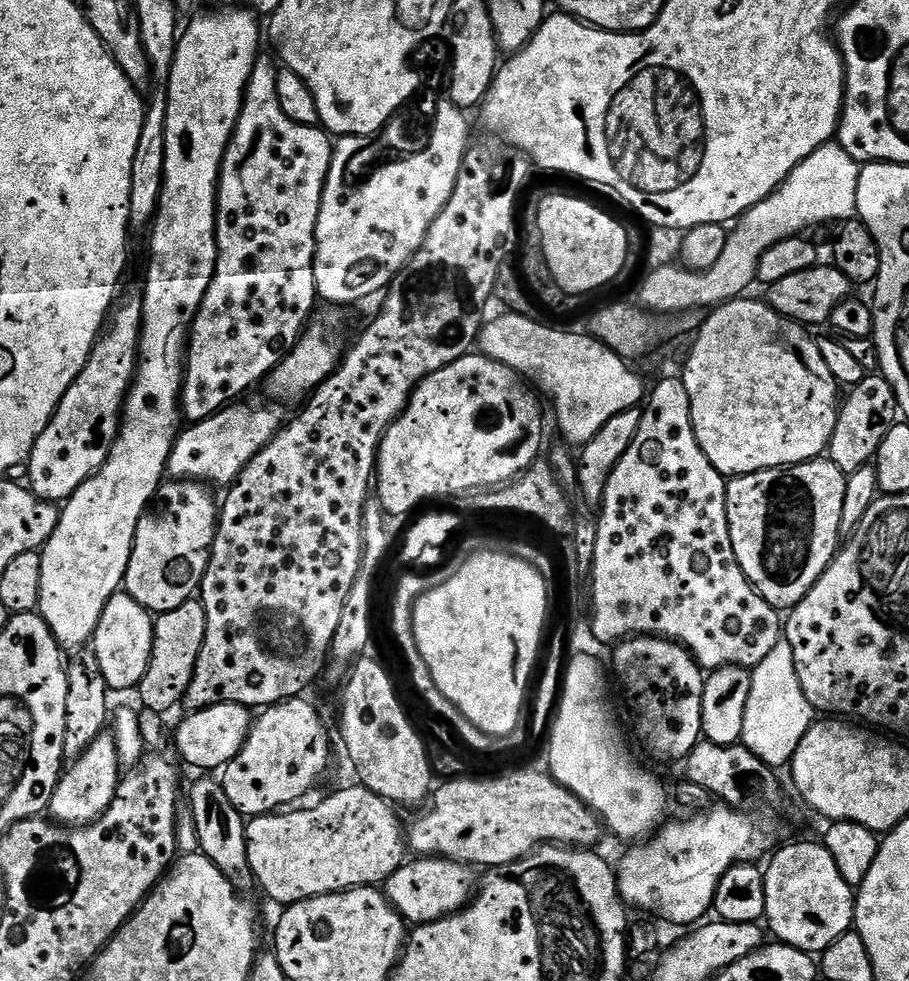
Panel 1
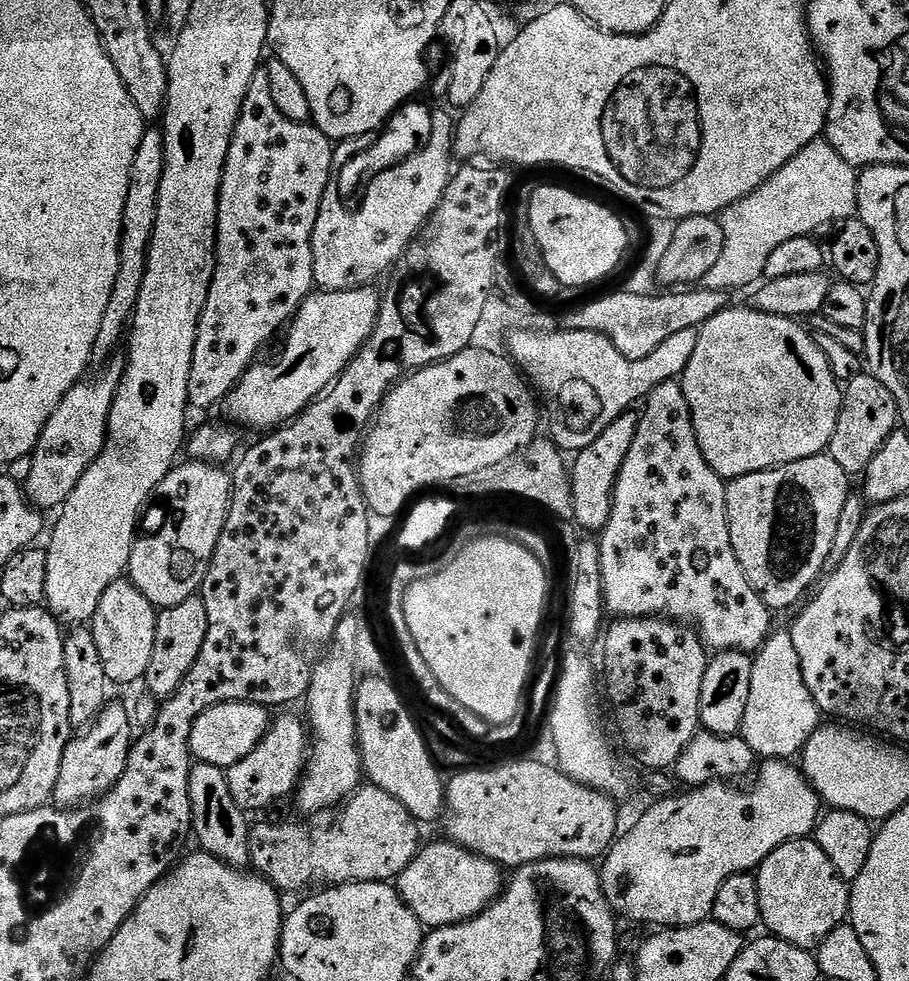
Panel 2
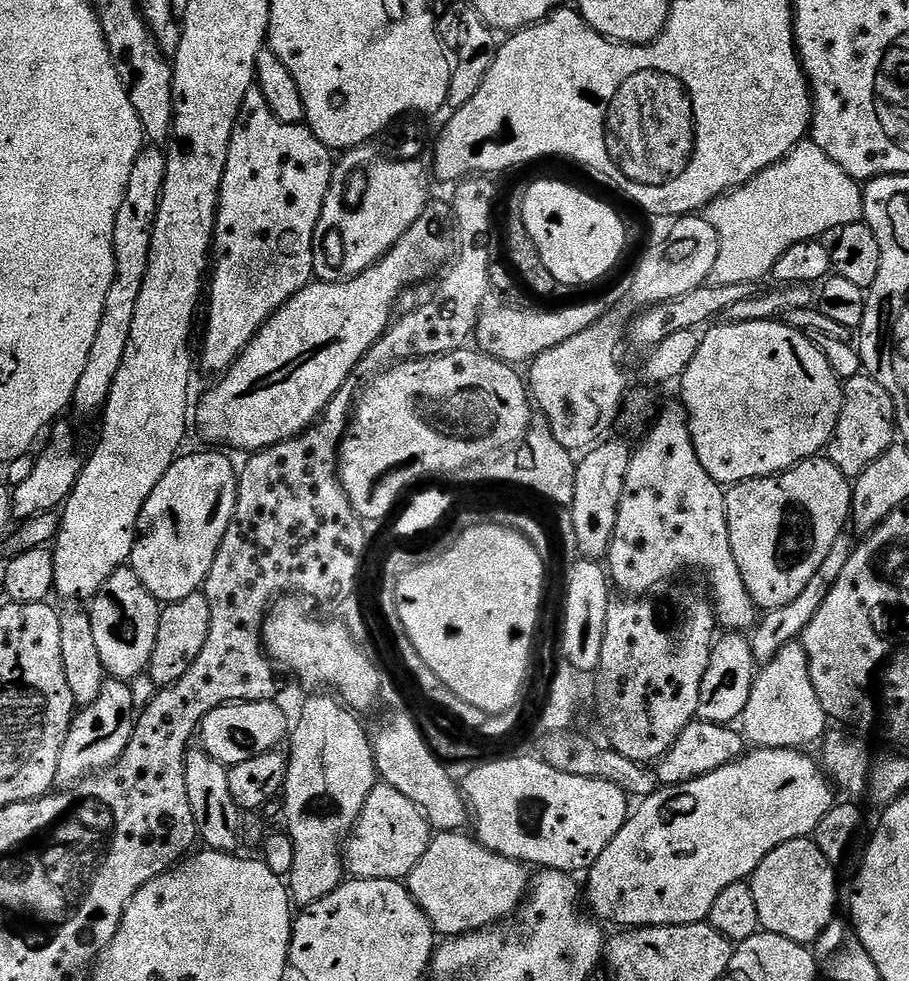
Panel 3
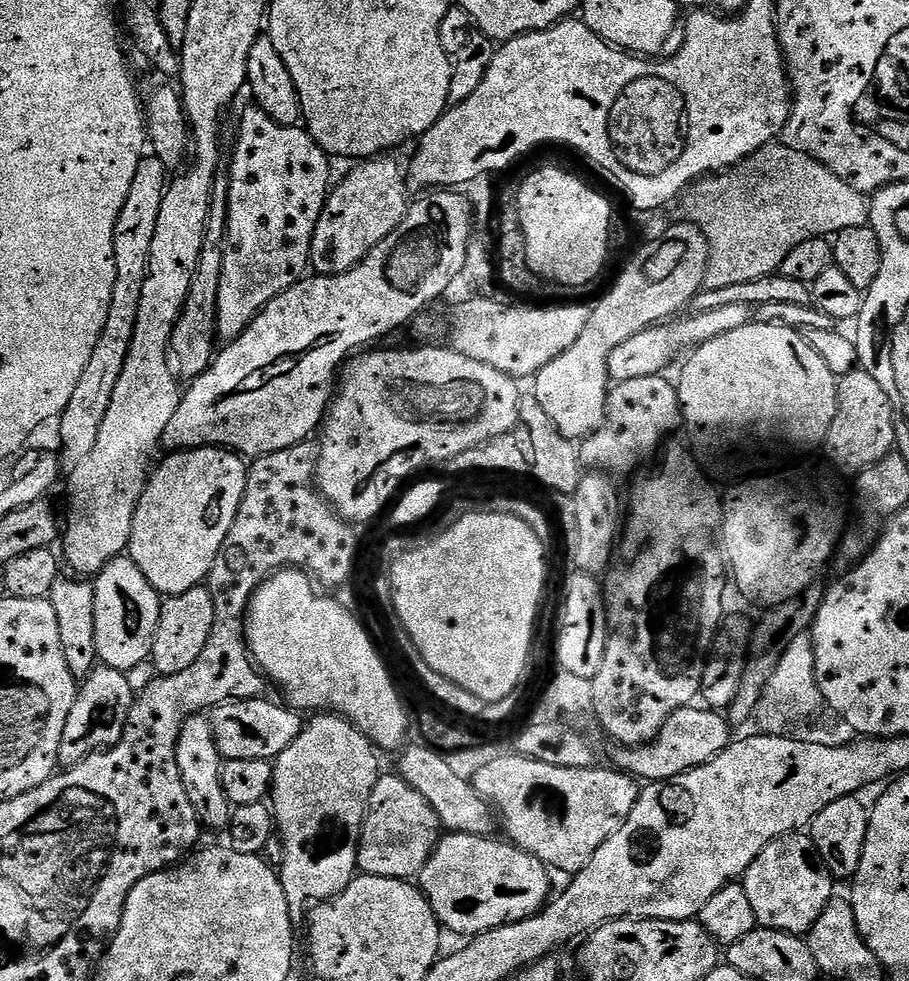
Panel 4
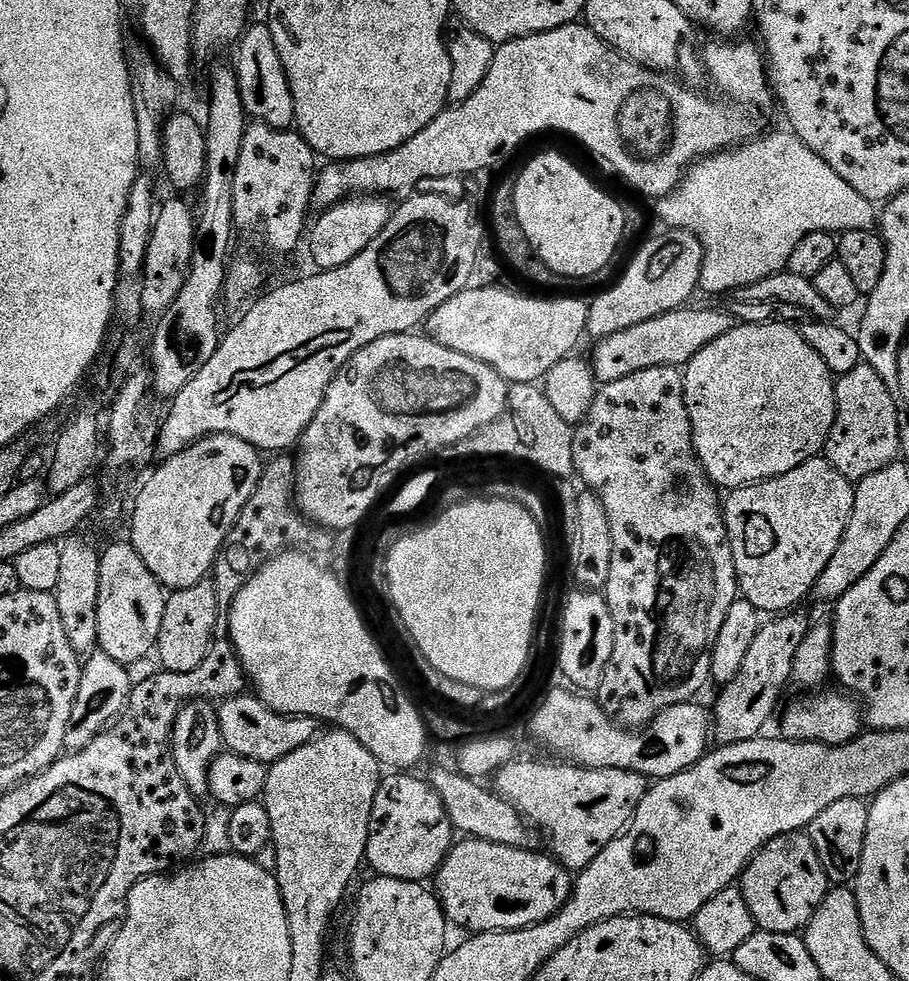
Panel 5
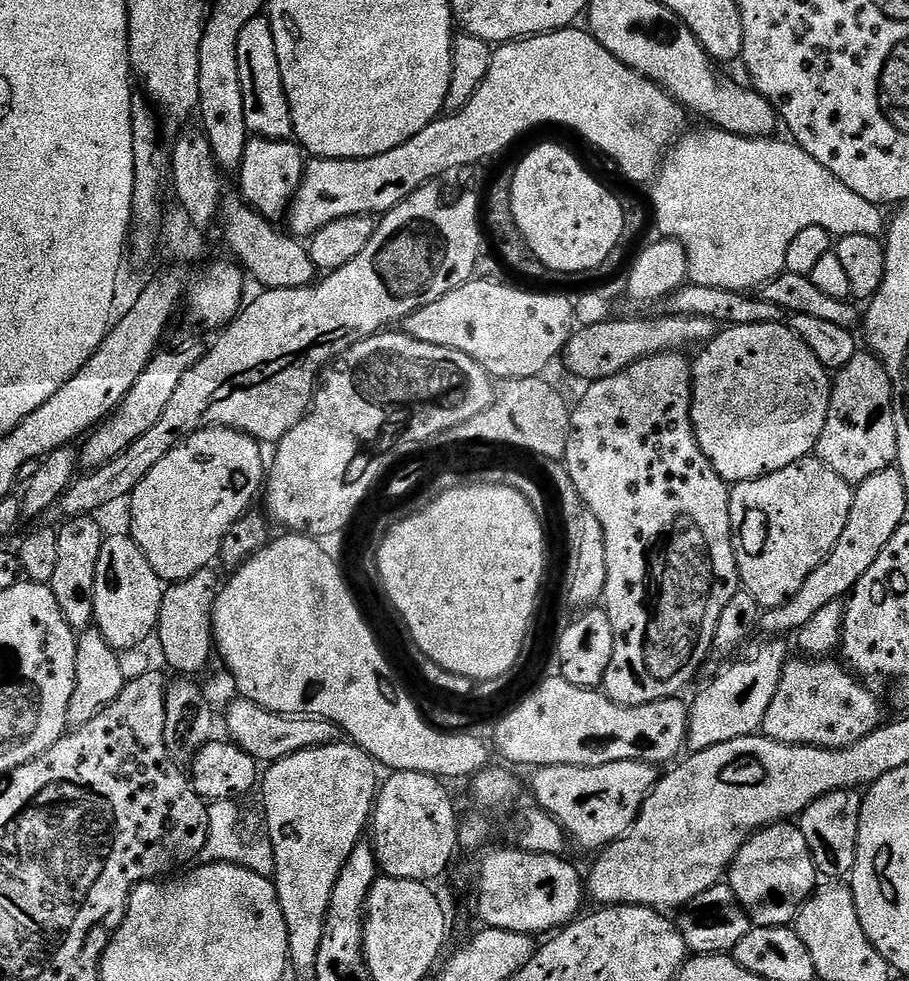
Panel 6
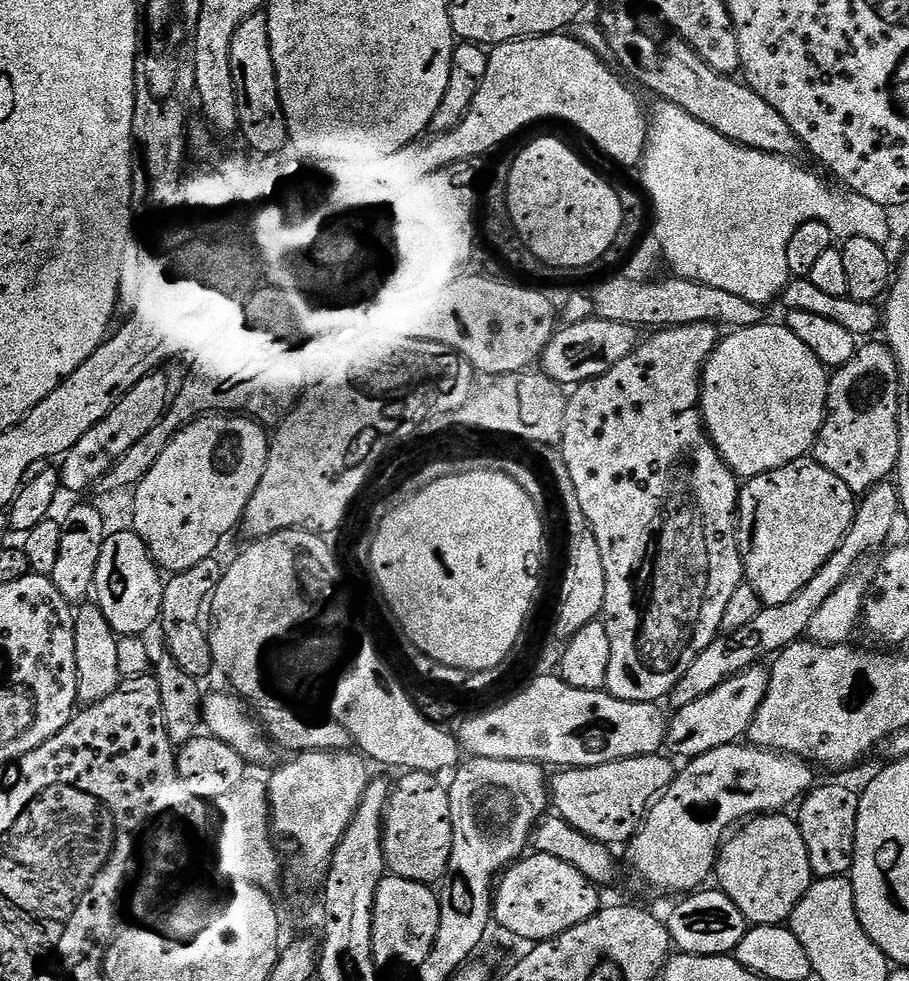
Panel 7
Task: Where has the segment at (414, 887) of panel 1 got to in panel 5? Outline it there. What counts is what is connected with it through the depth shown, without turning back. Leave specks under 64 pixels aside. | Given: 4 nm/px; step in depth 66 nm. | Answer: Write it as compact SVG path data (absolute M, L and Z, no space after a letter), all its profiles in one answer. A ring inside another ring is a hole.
M475 838L461 841L450 849L434 877L444 914L455 927L469 928L472 934L529 928L555 916L570 899L573 877L551 855Z

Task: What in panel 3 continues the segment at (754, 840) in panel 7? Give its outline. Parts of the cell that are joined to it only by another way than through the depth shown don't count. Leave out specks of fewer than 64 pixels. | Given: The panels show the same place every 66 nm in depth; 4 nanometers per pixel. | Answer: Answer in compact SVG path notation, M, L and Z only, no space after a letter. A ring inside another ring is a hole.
M815 839L791 840L770 850L750 877L761 929L805 946L815 945L838 916L836 876L837 869L822 854Z

